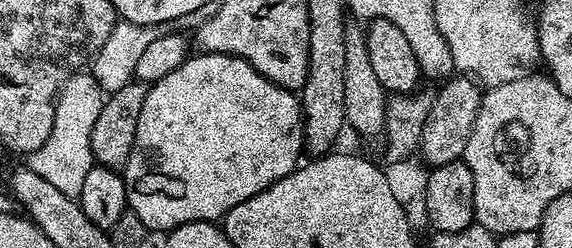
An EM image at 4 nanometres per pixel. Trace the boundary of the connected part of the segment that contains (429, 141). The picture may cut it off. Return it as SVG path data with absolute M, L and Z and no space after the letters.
M453 76L440 83L441 91L432 95L429 110L425 113L425 123L419 132L419 154L425 157L426 167L432 168L460 162L464 159L467 140L475 127L483 90L468 76Z

